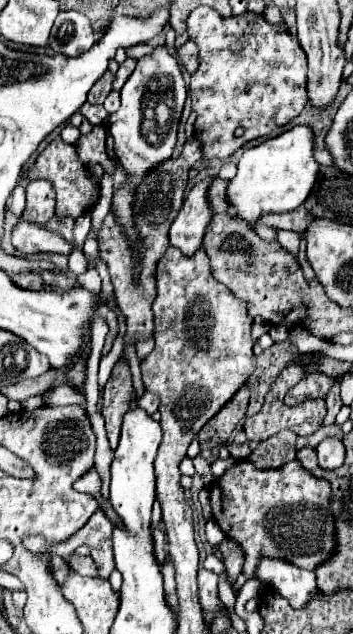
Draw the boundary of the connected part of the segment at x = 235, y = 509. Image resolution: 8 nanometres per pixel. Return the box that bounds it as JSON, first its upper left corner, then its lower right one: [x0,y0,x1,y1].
[210,460,334,578]

